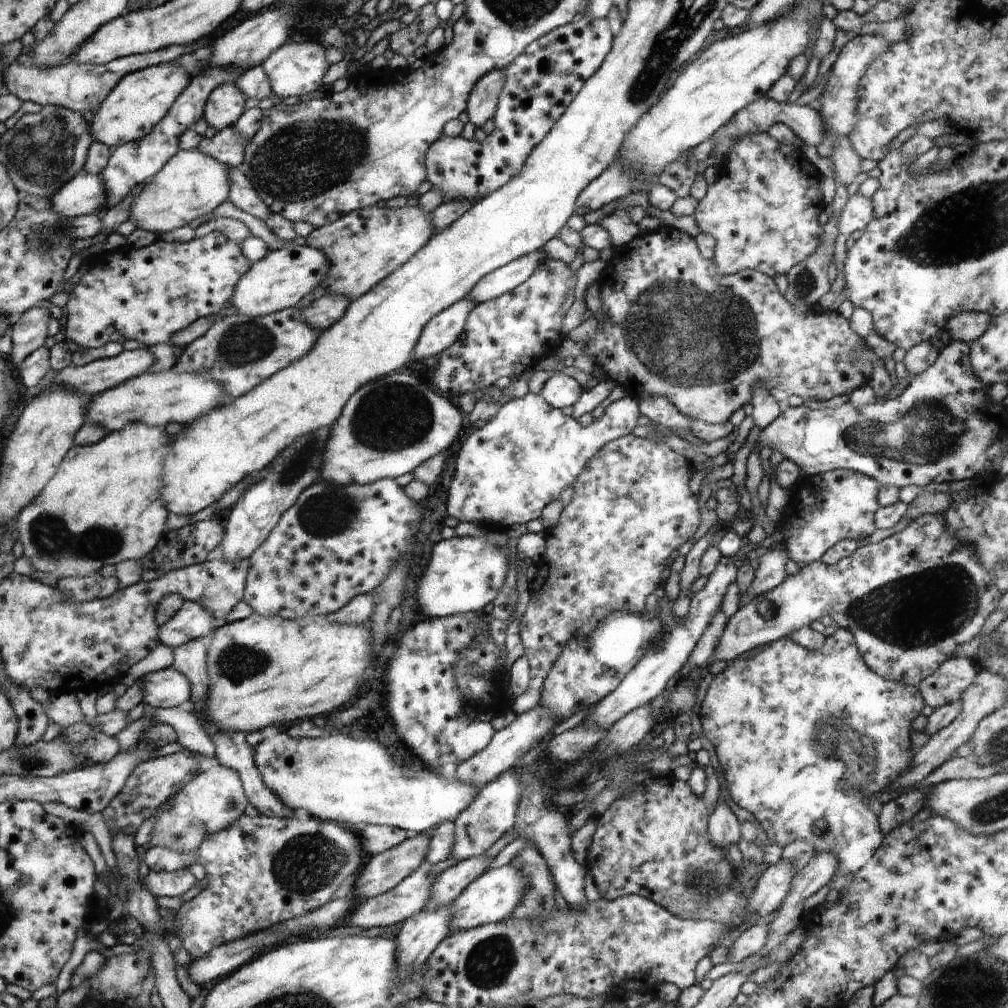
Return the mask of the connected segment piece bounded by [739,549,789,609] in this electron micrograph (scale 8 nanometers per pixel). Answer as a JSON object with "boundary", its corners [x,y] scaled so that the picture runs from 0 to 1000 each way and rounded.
{"boundary":[[[763,545],[758,551],[753,553],[753,562],[749,565],[749,574],[740,584],[737,590],[733,591],[733,604],[746,597],[751,591],[761,588],[770,583],[779,574],[780,549],[773,546]]]}

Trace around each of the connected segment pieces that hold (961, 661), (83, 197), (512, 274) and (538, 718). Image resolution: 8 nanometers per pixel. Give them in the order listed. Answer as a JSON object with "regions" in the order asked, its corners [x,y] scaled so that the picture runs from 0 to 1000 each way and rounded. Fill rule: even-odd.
{"regions":[[[[946,652],[937,656],[927,669],[916,673],[911,683],[918,698],[930,703],[952,693],[954,688],[967,676],[969,668],[962,654]]],[[[83,170],[77,171],[72,175],[62,187],[56,188],[48,195],[48,200],[51,200],[51,206],[56,212],[56,215],[63,214],[65,217],[78,215],[79,213],[90,213],[101,209],[101,206],[107,207],[104,204],[104,190],[99,174],[91,174]]],[[[538,247],[517,254],[507,261],[501,262],[492,269],[488,269],[482,276],[475,278],[474,282],[461,296],[474,304],[476,301],[494,296],[502,290],[510,288],[518,282],[538,260],[542,252]]],[[[536,700],[530,701],[528,704],[512,709],[510,716],[500,721],[498,724],[492,725],[490,732],[484,740],[480,742],[474,749],[467,750],[453,758],[449,772],[465,779],[473,779],[479,781],[494,771],[497,766],[509,762],[509,758],[528,741],[532,735],[541,732],[556,715],[552,715],[547,705],[543,705]]]]}

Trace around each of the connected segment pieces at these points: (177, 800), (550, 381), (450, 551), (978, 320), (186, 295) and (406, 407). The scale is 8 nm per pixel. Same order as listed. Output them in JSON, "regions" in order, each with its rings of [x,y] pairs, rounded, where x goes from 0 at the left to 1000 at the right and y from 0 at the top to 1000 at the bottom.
{"regions":[[[[220,758],[196,767],[165,796],[167,800],[159,801],[159,805],[154,808],[156,813],[151,829],[143,841],[163,840],[176,846],[188,846],[194,843],[206,828],[214,827],[234,815],[243,808],[244,802],[243,786],[237,768]]],[[[552,368],[540,379],[536,391],[550,405],[558,407],[567,403],[576,392],[577,383],[560,370]]],[[[482,533],[438,535],[429,544],[427,556],[413,577],[413,597],[421,613],[445,612],[472,607],[486,599],[504,567],[502,550]]],[[[953,310],[939,317],[938,327],[944,337],[962,341],[978,329],[984,316],[980,311]]],[[[217,229],[183,241],[157,237],[147,244],[122,243],[94,256],[68,292],[64,308],[65,332],[68,337],[86,346],[98,346],[111,338],[123,341],[127,336],[133,336],[143,344],[167,340],[168,334],[193,317],[218,312],[228,302],[234,282],[250,264],[236,242]]],[[[401,367],[383,372],[357,384],[348,393],[340,411],[327,427],[324,437],[323,455],[316,464],[316,476],[332,481],[364,481],[377,475],[392,475],[409,468],[413,463],[436,451],[437,448],[449,444],[450,435],[458,425],[459,409],[438,391],[429,389],[425,383],[415,379],[409,371]]]]}

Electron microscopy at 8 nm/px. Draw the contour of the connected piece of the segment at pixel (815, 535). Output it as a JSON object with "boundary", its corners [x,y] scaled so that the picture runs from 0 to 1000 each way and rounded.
{"boundary":[[[827,465],[815,471],[798,471],[791,479],[785,483],[784,496],[771,518],[771,522],[780,522],[777,533],[777,540],[781,545],[784,555],[788,558],[802,560],[806,557],[813,557],[815,551],[825,544],[830,538],[837,534],[855,537],[869,526],[868,508],[873,504],[870,495],[870,488],[873,484],[862,472],[857,472],[854,468],[842,467],[839,465]]]}

